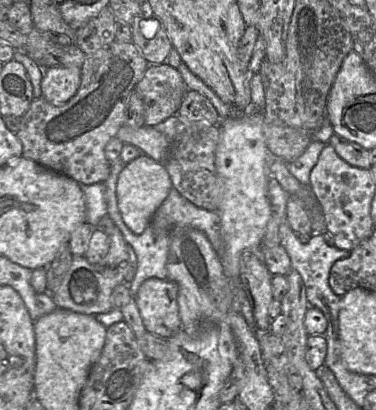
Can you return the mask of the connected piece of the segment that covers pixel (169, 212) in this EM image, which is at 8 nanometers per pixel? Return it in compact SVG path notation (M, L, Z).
M172 187L168 196L163 201L161 206L154 214L151 223L145 229L145 231L137 235L133 233L124 223L123 220L119 220L119 224L116 225L124 239L130 244L137 256L137 272L134 279L129 283L129 288L132 296L135 296L140 285L147 279L155 277L159 279L167 279L167 259L169 254L169 247L173 238L174 227L192 227L202 231L213 249L218 255L222 254L222 237L220 229L220 218L216 211L209 211L200 207L197 207L188 199L183 197L175 187Z

